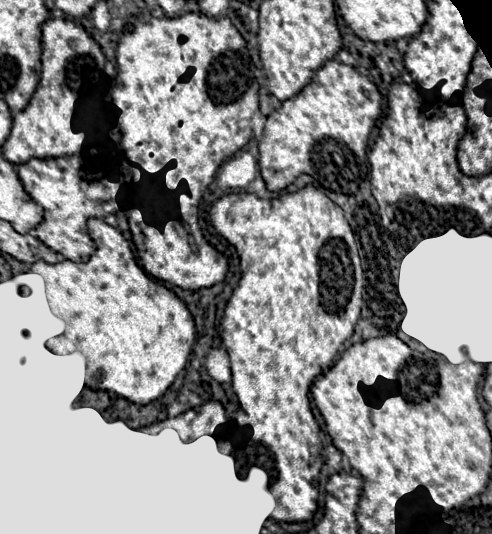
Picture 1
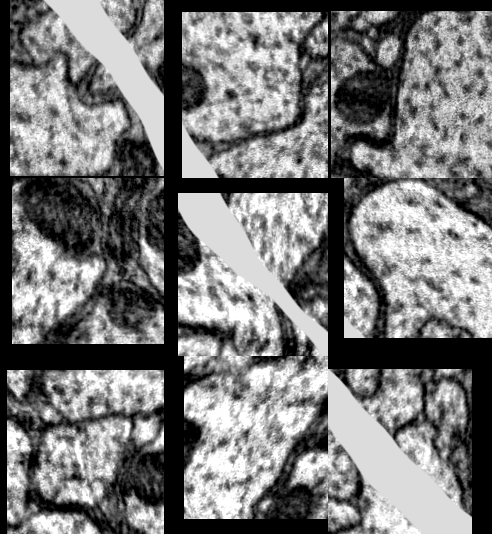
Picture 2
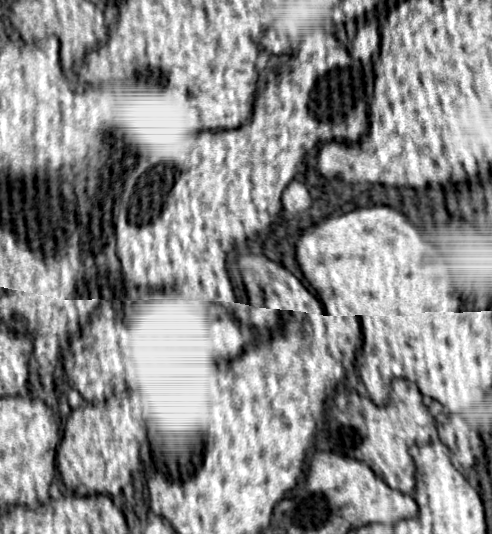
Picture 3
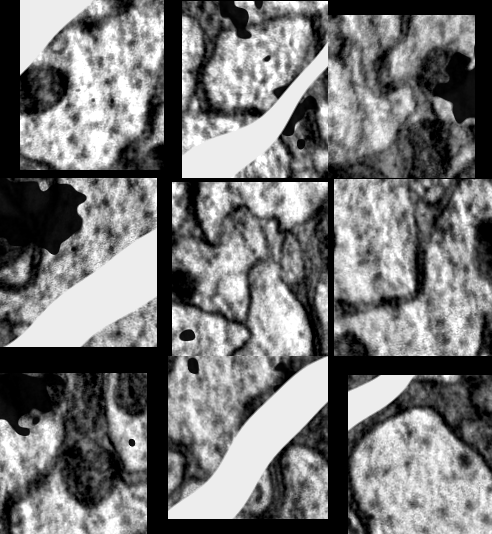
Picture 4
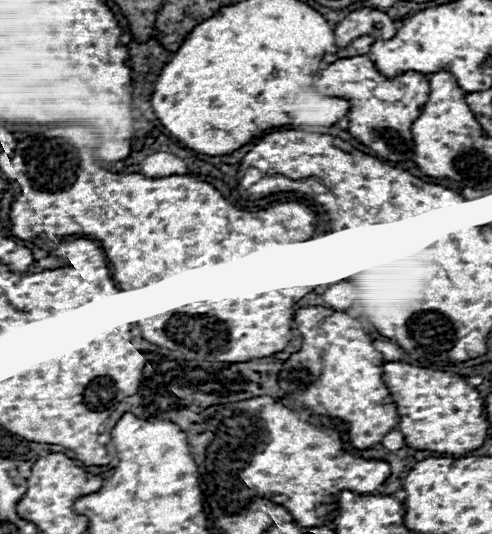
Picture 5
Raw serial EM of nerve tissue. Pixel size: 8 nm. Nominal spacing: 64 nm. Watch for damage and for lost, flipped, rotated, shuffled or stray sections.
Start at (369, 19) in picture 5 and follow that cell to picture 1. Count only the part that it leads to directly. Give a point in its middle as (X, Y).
(22, 247)

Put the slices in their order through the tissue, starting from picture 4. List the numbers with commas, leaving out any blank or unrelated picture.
4, 1, 3, 2, 5

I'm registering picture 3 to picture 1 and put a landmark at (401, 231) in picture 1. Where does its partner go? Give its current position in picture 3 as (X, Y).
(64, 220)

